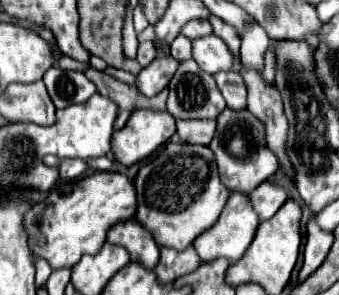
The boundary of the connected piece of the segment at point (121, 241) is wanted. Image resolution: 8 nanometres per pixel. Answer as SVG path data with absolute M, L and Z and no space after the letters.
M134 217L112 225L108 231L108 243L116 243L128 249L130 259L140 261L146 269L154 269L160 261L160 247Z

